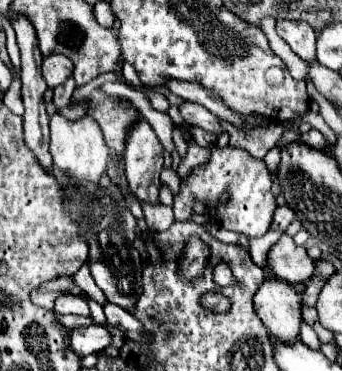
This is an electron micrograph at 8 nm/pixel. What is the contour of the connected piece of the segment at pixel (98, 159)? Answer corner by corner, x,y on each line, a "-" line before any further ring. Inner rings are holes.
55,112
51,116
51,156
53,156
53,166
63,168
65,174
97,182
99,176
107,170
109,148
105,144
103,132
99,130
99,124
91,114
79,120
69,120
59,112

